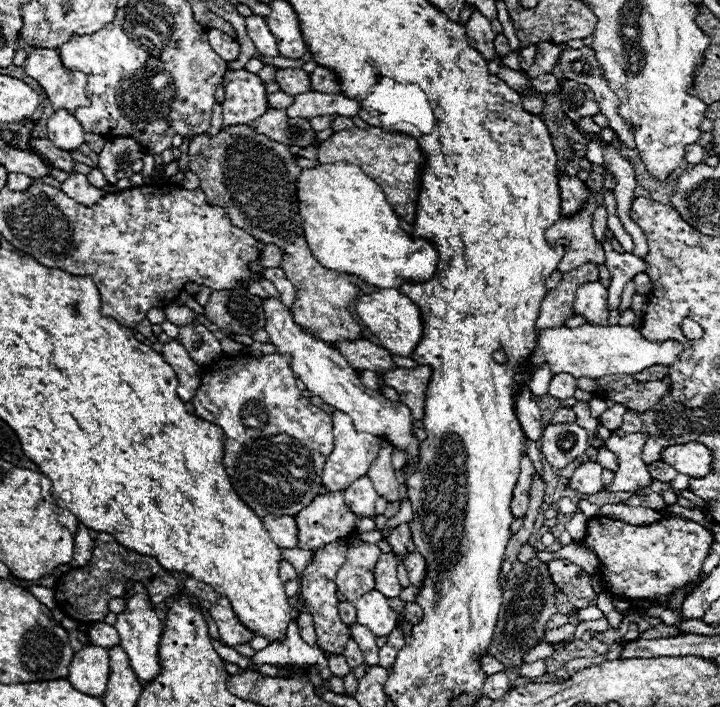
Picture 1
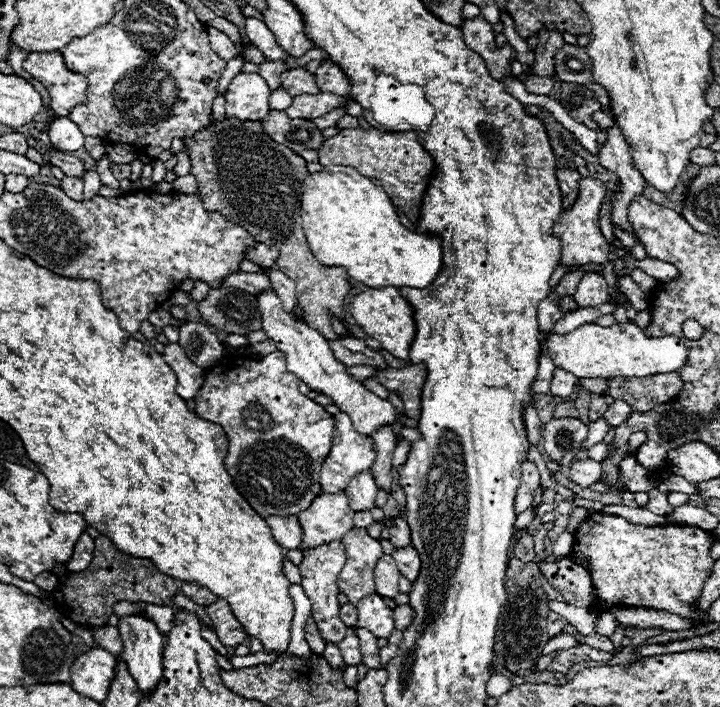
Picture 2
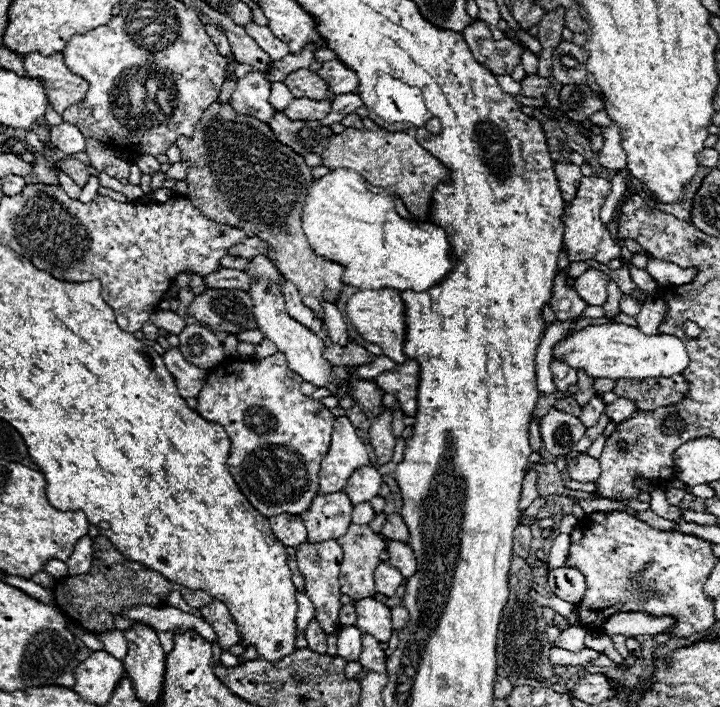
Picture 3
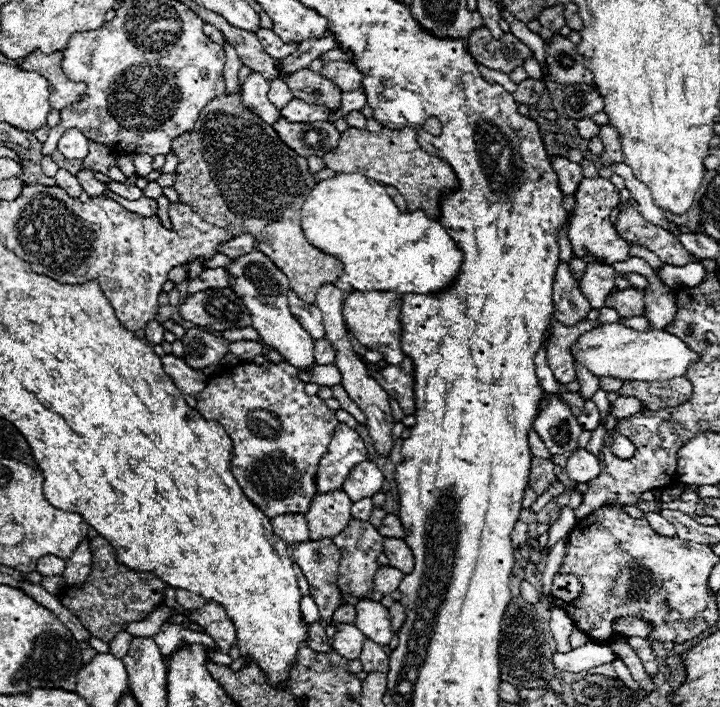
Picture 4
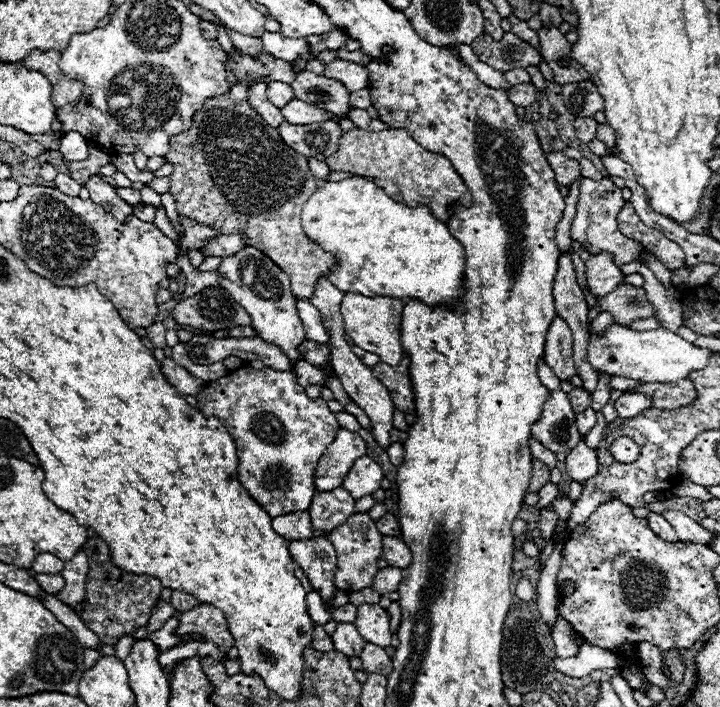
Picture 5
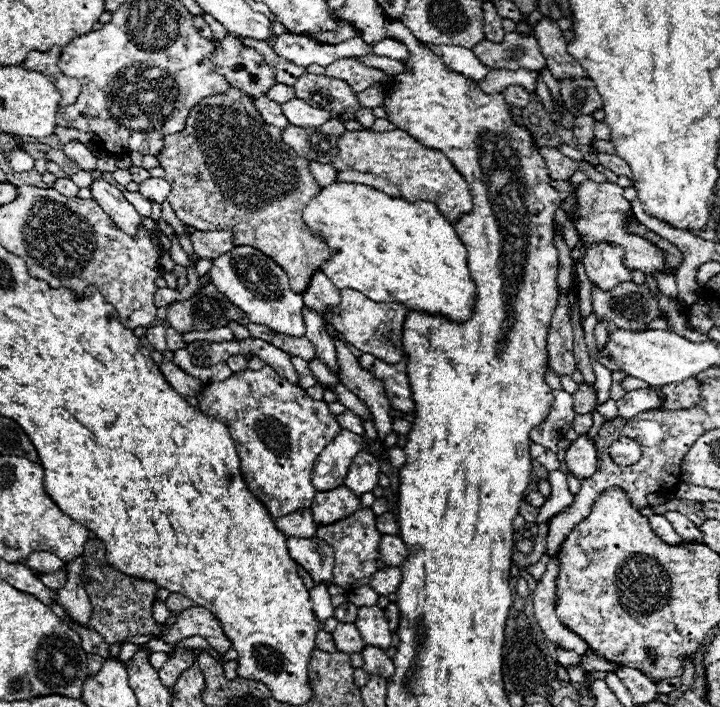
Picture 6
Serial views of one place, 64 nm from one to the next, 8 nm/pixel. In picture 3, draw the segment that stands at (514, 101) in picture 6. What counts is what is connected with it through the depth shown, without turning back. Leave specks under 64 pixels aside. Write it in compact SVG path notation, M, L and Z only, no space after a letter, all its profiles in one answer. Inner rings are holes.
M526 76L522 80L522 94L528 98L540 98L550 90L550 80L548 78L540 78L540 76Z

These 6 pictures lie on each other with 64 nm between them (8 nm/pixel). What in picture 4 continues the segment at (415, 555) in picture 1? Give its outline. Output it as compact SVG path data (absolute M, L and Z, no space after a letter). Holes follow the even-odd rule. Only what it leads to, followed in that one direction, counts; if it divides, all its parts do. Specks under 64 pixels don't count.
M384 538L384 554L388 556L388 564L394 564L404 574L410 574L414 570L414 556L408 544L400 538Z

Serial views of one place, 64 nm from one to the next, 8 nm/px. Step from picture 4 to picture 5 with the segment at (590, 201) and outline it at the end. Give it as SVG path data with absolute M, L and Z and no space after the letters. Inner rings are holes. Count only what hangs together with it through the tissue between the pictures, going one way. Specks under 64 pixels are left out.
M584 178L580 182L580 198L578 198L578 210L570 228L570 236L574 242L578 242L582 248L586 248L590 254L598 254L598 252L610 252L614 256L614 262L620 264L628 264L632 260L642 260L640 250L642 244L638 244L636 240L626 238L622 232L618 232L618 222L616 216L620 212L620 208L624 206L624 198L620 194L620 188L612 184L610 178L602 178L602 180L590 180Z

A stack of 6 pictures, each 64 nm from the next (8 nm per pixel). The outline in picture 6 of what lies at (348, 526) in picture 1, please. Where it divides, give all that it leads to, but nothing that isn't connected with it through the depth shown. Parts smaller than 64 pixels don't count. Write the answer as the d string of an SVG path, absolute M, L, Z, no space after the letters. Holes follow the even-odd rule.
M342 486L334 488L334 492L318 492L318 496L314 496L314 504L310 510L314 512L314 524L326 526L354 514L358 508L360 498L346 486Z

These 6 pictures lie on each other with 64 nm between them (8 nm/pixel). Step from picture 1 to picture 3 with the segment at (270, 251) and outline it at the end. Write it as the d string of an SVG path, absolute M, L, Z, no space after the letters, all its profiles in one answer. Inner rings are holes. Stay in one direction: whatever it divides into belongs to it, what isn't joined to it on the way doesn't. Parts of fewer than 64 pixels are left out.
M246 238L242 244L236 244L232 250L230 250L232 256L240 256L240 258L250 258L250 256L268 256L268 248L266 244L262 244L262 240L258 238Z

